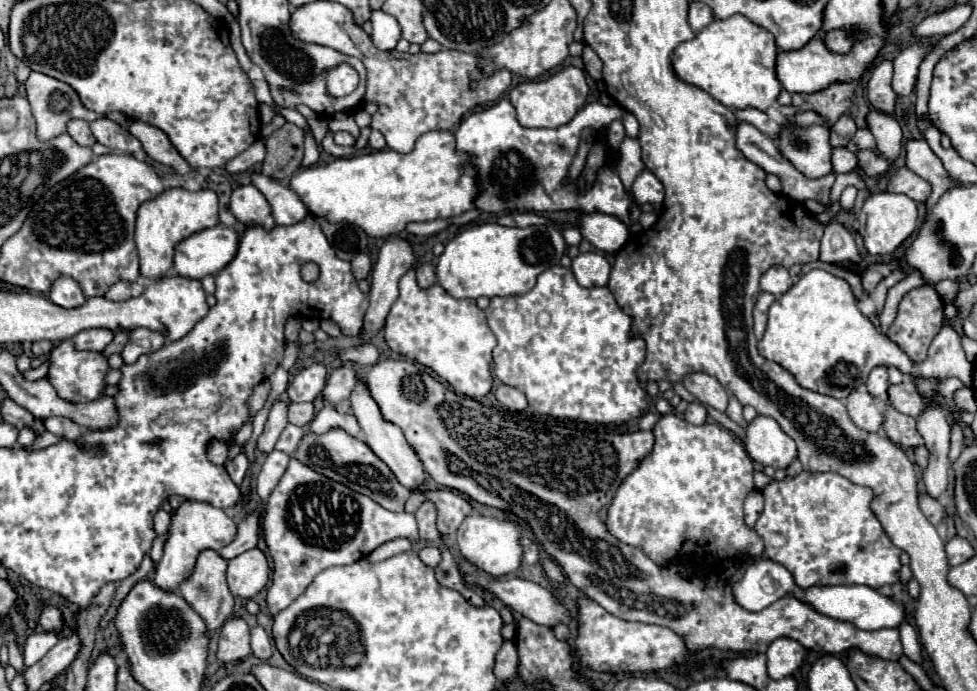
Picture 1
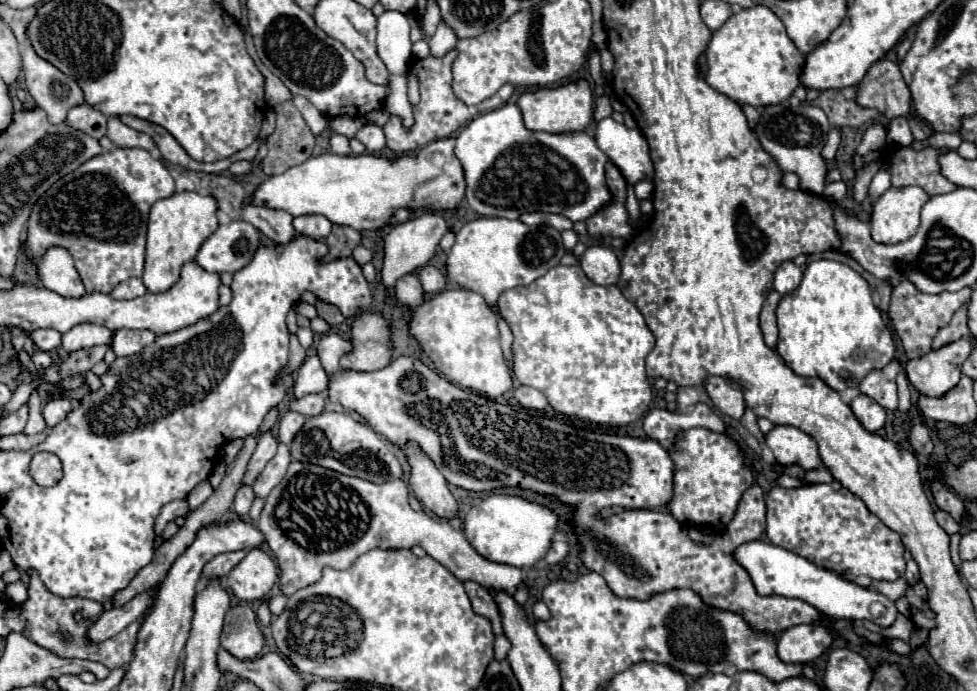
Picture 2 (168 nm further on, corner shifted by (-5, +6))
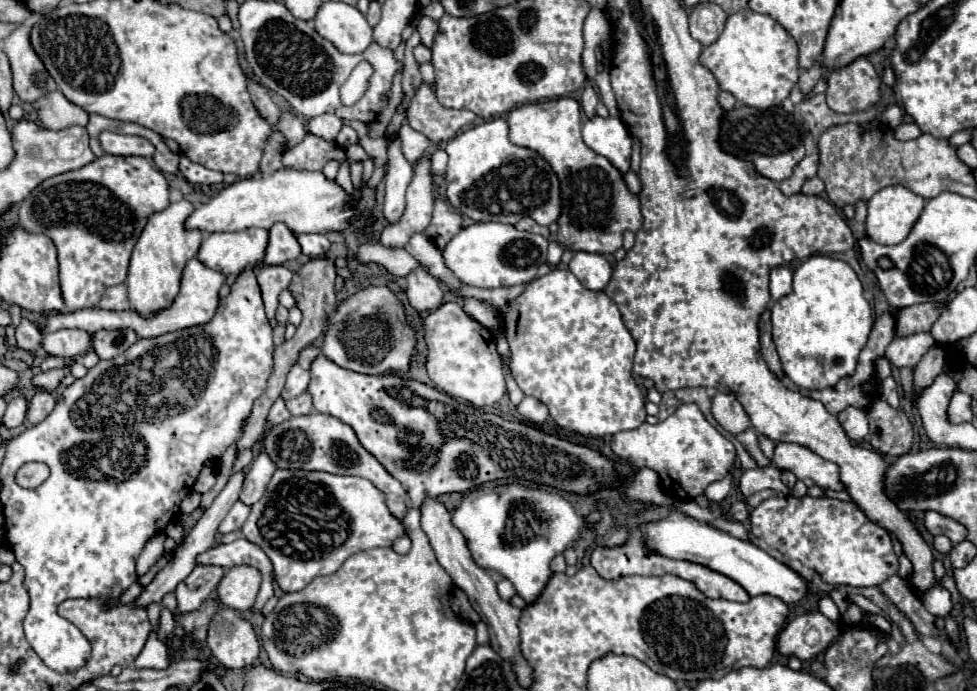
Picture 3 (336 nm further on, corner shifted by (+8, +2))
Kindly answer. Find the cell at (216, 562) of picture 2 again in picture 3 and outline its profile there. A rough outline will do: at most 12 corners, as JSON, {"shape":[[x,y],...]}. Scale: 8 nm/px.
{"shape":[[198,564],[176,588],[176,612],[198,610],[224,568]]}

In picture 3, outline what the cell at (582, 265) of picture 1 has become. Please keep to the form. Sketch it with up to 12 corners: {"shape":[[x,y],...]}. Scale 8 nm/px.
{"shape":[[576,252],[570,270],[588,290],[604,290],[612,266],[602,254]]}

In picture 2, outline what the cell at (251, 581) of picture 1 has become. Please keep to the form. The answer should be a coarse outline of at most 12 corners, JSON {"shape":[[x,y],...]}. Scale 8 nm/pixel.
{"shape":[[261,548],[227,574],[239,600],[263,600],[277,566]]}

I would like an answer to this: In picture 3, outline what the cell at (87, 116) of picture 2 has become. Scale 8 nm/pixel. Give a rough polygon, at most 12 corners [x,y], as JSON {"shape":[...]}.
{"shape":[[60,90],[32,108],[50,130],[88,124],[88,114]]}

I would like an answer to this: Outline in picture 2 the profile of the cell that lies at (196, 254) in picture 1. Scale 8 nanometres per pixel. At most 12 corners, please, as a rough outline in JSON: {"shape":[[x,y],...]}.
{"shape":[[221,224],[199,248],[207,272],[237,272],[255,254],[259,230]]}

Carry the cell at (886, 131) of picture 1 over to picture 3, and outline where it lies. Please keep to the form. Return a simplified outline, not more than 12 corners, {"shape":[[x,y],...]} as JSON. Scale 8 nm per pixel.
{"shape":[[900,124],[896,128],[898,140],[912,140],[922,134],[918,124]]}

